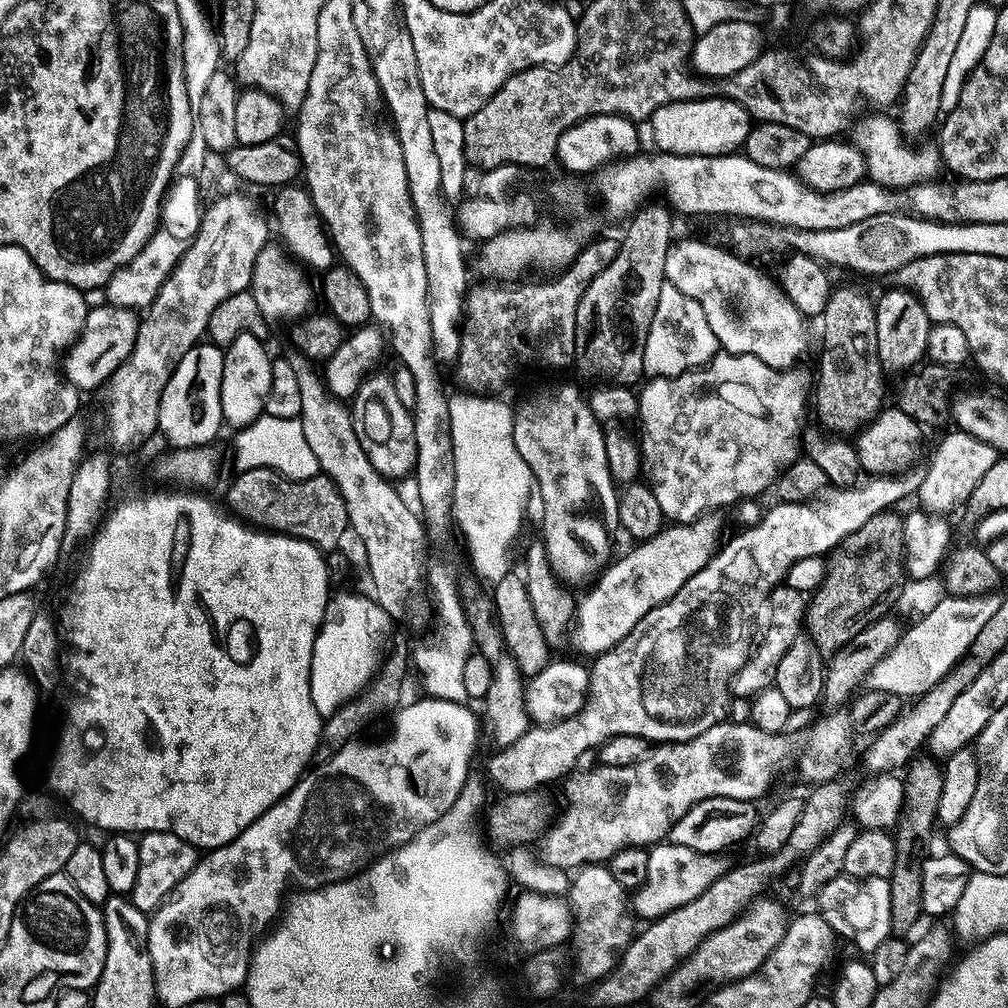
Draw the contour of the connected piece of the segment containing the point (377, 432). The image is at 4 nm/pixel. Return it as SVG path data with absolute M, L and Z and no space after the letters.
M374 374L365 379L351 401L354 434L358 434L358 442L362 450L366 450L366 458L370 458L374 470L380 476L393 478L392 476L404 476L407 472L409 475L416 467L416 439L412 414L398 402L395 392L386 391L385 377L383 380L378 375Z

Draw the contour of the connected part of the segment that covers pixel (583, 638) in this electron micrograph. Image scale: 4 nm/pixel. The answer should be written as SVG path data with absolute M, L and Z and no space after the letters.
M723 511L705 512L690 523L667 525L662 531L648 540L637 543L630 552L620 560L615 559L597 577L597 580L587 589L588 594L577 603L576 634L577 646L589 656L597 656L608 652L634 628L634 626L650 612L650 610L669 601L698 572L704 569L721 545L724 530Z

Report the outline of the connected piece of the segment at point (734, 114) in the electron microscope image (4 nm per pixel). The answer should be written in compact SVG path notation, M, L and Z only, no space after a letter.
M673 100L654 110L650 117L652 140L662 152L675 156L723 156L743 149L754 121L745 108L733 100Z

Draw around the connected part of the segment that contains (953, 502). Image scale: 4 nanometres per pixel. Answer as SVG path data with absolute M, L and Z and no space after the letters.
M952 430L949 436L944 436L936 444L932 452L932 461L924 472L924 477L918 480L918 497L920 496L919 507L929 514L948 514L956 507L967 505L970 494L986 470L994 466L998 459L996 449L990 448L986 442L974 438L970 434L959 430Z

